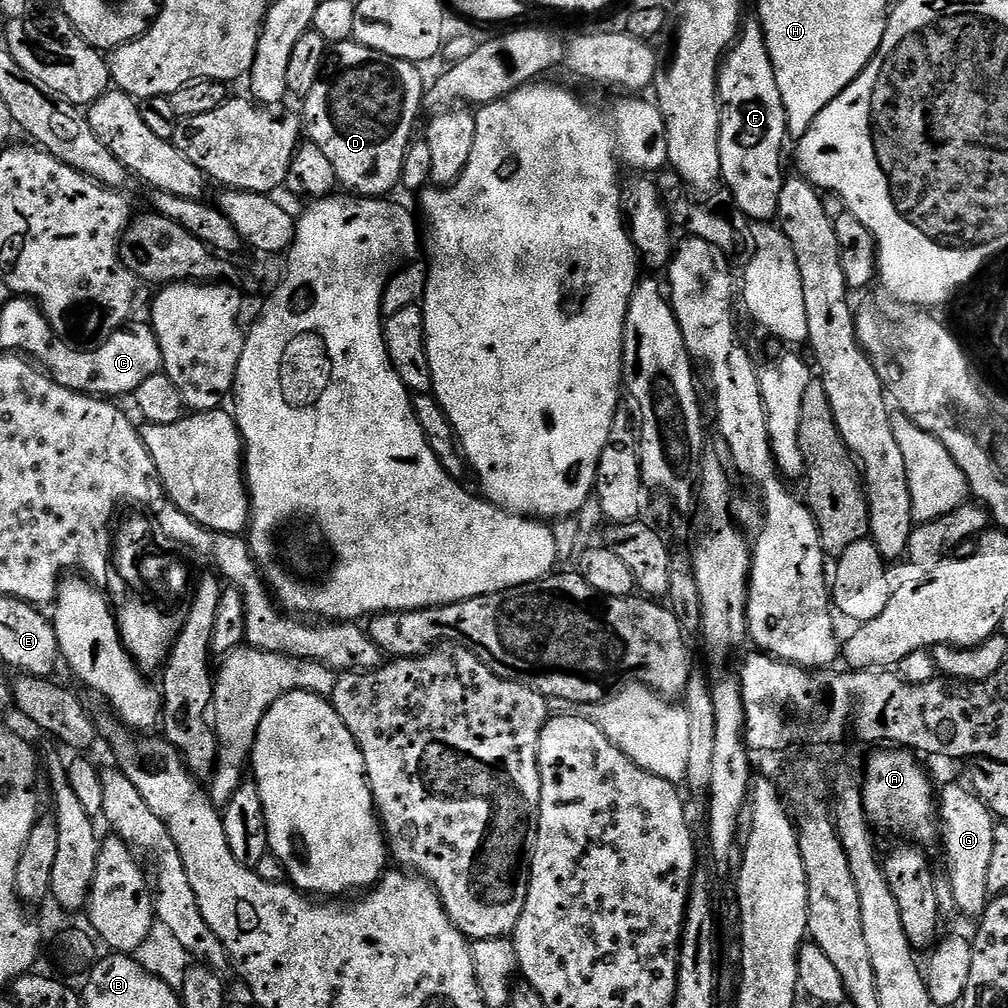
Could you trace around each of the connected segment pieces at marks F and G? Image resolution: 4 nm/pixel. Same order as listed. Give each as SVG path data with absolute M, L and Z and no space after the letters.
M759 19L743 21L739 36L721 63L716 88L720 92L720 178L723 187L749 221L771 221L776 216L778 198L786 179L786 172L780 169L780 155L784 152L784 140L789 139L788 115L782 106L778 78L774 78L774 66L766 50L766 38Z
M948 784L944 789L939 789L938 820L942 825L942 840L944 836L944 856L948 859L948 884L952 887L952 900L962 915L979 918L983 916L990 899L986 870L990 870L997 821L971 787L961 784Z

